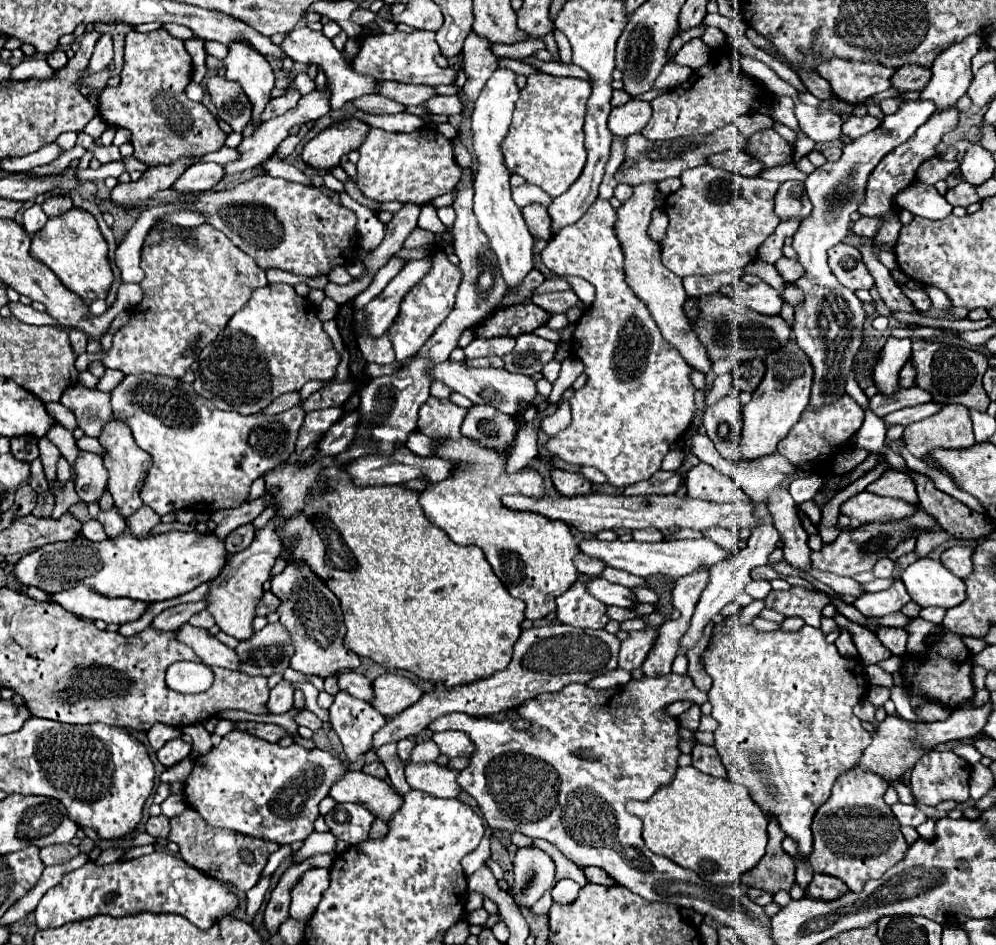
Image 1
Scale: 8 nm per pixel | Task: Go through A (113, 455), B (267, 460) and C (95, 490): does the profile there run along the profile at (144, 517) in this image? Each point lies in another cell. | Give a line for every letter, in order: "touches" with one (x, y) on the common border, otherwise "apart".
A: touches (135, 511)
B: touches (152, 508)
C: apart

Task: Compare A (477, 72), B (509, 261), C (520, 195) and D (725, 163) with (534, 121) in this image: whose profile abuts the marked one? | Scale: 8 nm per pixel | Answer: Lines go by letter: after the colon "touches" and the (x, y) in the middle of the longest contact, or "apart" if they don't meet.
A: apart
B: touches (507, 133)
C: touches (540, 188)
D: apart

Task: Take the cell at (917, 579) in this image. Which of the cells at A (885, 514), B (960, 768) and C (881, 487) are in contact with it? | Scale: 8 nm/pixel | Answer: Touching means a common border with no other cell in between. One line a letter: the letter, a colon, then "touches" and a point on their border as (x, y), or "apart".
A: apart
B: apart
C: apart

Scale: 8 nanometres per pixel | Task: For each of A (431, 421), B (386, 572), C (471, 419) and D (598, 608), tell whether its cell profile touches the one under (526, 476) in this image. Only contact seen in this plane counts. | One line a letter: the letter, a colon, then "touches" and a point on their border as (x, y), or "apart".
A: touches (448, 439)
B: touches (476, 547)
C: touches (486, 444)
D: touches (570, 586)

